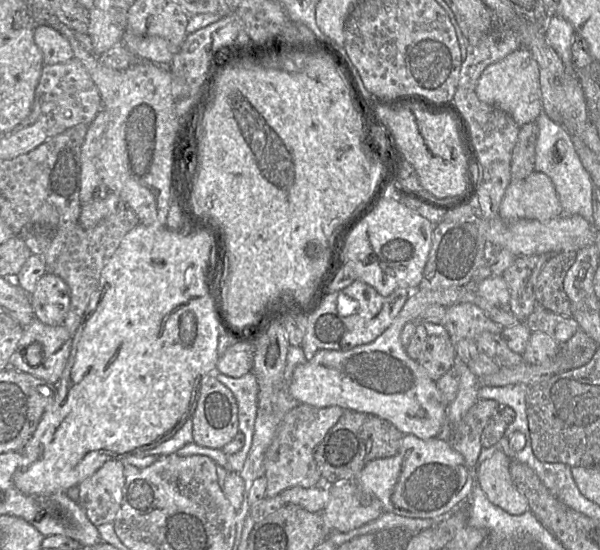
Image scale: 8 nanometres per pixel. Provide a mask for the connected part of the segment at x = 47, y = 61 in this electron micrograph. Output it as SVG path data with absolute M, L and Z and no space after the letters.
M47 24L37 25L34 40L42 52L44 65L63 64L75 58L68 39Z

